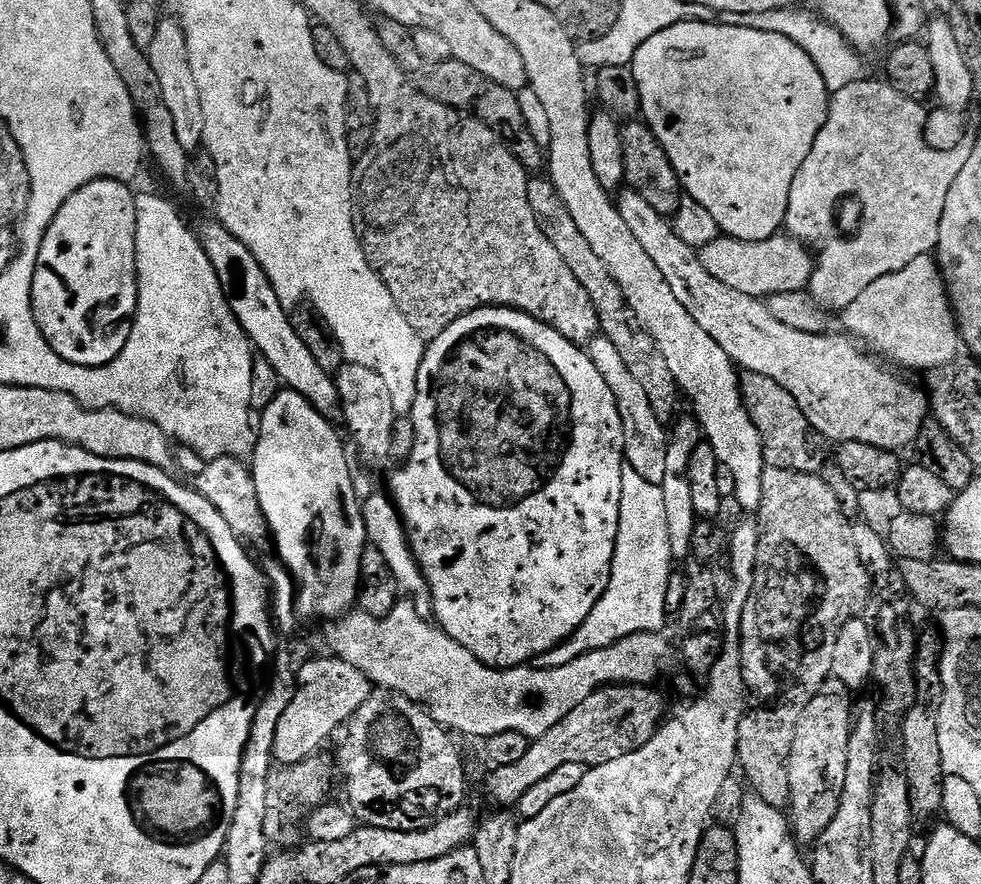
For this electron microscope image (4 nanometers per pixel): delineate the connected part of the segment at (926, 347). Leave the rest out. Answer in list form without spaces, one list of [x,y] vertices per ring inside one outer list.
[[[932,254],[914,258],[910,266],[870,282],[840,316],[850,335],[868,340],[882,355],[910,370],[929,372],[957,363],[956,355],[962,352],[956,314],[948,300],[940,265]]]

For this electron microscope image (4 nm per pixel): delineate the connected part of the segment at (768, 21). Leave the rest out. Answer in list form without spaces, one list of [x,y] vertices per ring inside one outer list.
[[[797,6],[770,10],[762,14],[724,14],[719,17],[718,22],[722,26],[742,26],[746,30],[766,30],[766,34],[782,34],[782,38],[790,38],[790,42],[802,46],[802,50],[806,50],[806,54],[810,54],[814,66],[818,66],[818,70],[826,82],[829,93],[850,86],[850,82],[865,79],[865,57],[848,43],[848,39],[834,25],[820,19],[811,10]]]

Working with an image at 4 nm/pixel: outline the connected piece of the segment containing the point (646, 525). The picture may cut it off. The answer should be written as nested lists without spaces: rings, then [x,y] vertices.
[[[626,466],[622,470],[622,502],[616,553],[606,590],[594,610],[590,610],[586,622],[578,626],[569,640],[563,640],[550,651],[537,656],[535,667],[566,666],[566,662],[574,662],[574,658],[592,652],[592,644],[605,648],[630,634],[660,632],[664,616],[669,615],[666,590],[668,580],[674,574],[672,566],[674,559],[670,548],[670,531],[666,524],[665,499],[660,485],[646,482],[638,470]]]

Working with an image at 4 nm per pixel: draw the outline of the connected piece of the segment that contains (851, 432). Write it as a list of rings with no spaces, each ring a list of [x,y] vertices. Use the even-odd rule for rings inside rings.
[[[621,191],[618,207],[626,226],[630,226],[634,238],[650,254],[654,266],[658,266],[670,290],[674,290],[674,298],[686,306],[690,318],[726,350],[733,364],[774,378],[774,382],[790,390],[794,402],[798,402],[802,414],[806,414],[821,437],[829,436],[832,442],[866,442],[889,450],[901,450],[915,441],[929,415],[930,404],[906,381],[899,380],[878,361],[863,356],[846,337],[790,330],[790,326],[782,326],[770,314],[763,299],[730,290],[730,286],[706,274],[699,251],[686,246],[672,229],[671,219],[658,214],[642,194]]]

